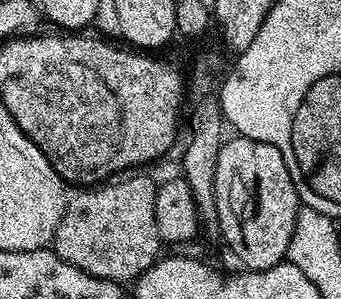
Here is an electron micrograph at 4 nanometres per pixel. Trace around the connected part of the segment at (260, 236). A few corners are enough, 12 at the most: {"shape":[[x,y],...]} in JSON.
{"shape":[[219,146],[222,240],[248,270],[286,258],[301,208],[277,147]]}

